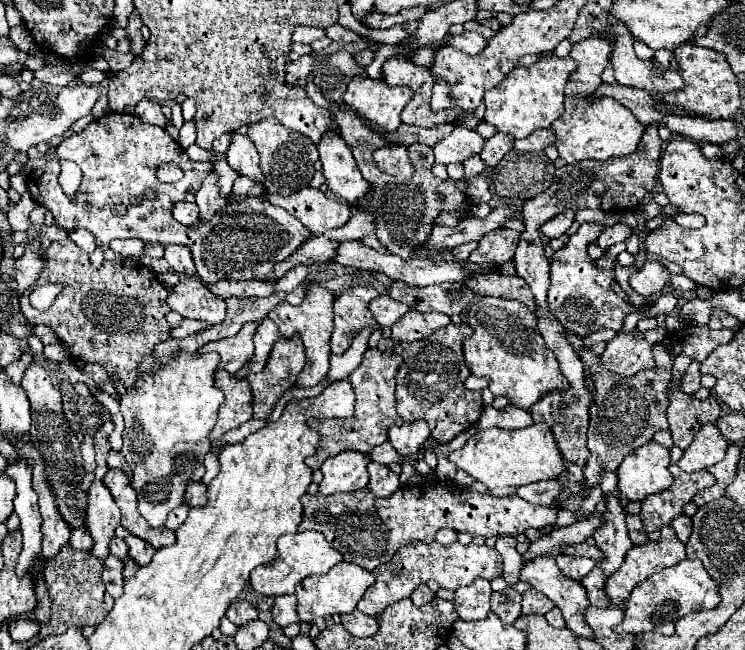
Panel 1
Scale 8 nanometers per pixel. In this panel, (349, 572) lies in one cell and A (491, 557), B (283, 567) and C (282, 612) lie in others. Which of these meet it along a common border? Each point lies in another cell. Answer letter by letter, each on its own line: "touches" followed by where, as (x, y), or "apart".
A: touches (366, 589)
B: touches (316, 575)
C: touches (296, 609)

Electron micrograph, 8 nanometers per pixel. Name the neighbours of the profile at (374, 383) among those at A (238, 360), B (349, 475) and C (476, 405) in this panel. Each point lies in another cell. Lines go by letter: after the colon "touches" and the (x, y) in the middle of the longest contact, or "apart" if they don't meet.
A: apart
B: touches (344, 451)
C: touches (396, 385)

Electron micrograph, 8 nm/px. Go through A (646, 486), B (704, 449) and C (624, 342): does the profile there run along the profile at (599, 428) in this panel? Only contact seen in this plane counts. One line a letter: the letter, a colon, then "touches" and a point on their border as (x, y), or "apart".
A: touches (632, 451)
B: apart
C: touches (630, 375)

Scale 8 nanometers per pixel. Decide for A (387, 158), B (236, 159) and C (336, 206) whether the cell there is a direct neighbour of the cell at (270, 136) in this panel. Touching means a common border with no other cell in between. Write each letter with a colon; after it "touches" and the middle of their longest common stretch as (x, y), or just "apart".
A: apart
B: touches (258, 157)
C: touches (289, 194)

